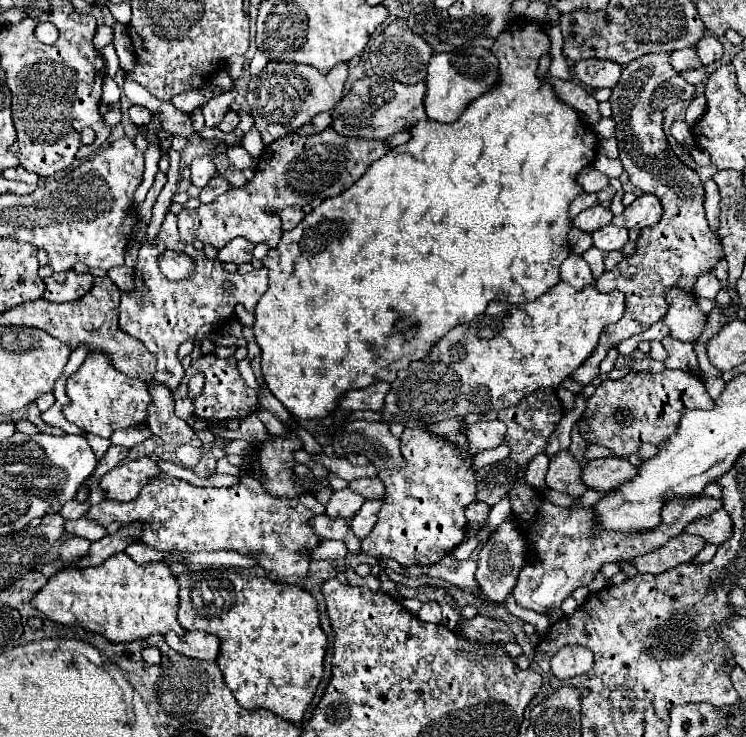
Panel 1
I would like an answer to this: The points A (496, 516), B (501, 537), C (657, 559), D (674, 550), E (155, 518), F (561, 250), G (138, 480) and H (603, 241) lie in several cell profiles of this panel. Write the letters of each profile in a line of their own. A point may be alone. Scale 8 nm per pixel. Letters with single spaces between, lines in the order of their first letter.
A
B
C D
E
F
G
H

